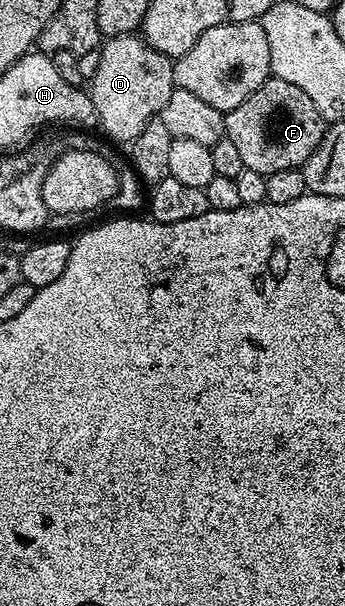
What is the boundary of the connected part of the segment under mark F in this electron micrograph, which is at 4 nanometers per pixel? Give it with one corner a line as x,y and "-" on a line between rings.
276,78
265,80
259,90
255,90
246,100
239,102
239,106
225,113
225,139
237,147
245,168
255,170
264,177
275,174
275,170
291,170
305,165
307,158
315,154
326,127
326,120
319,114
319,110
315,110
315,102
311,102
311,98
307,98
299,86
291,86
291,82

